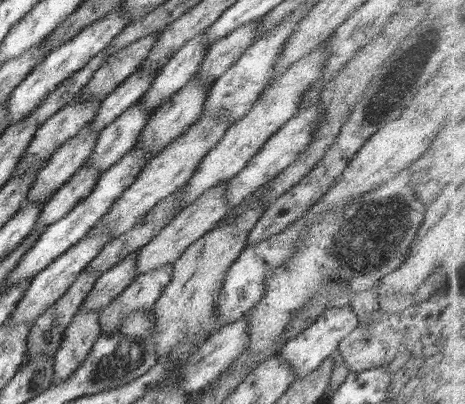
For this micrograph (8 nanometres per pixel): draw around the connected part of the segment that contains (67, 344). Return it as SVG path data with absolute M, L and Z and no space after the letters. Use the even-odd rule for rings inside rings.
M80 310L74 316L53 356L54 376L51 385L66 380L82 366L92 346L101 336L99 321L100 311Z

